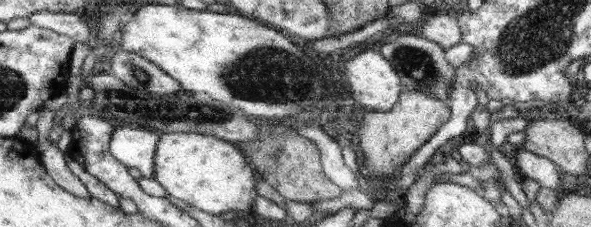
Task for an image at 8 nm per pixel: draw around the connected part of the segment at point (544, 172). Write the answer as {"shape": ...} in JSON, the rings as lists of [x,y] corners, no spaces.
{"shape":[[[523,147],[516,152],[515,159],[516,167],[522,176],[538,181],[542,187],[560,189],[562,178],[559,173],[560,167],[557,167],[552,159],[541,157],[541,155],[527,151]]]}

